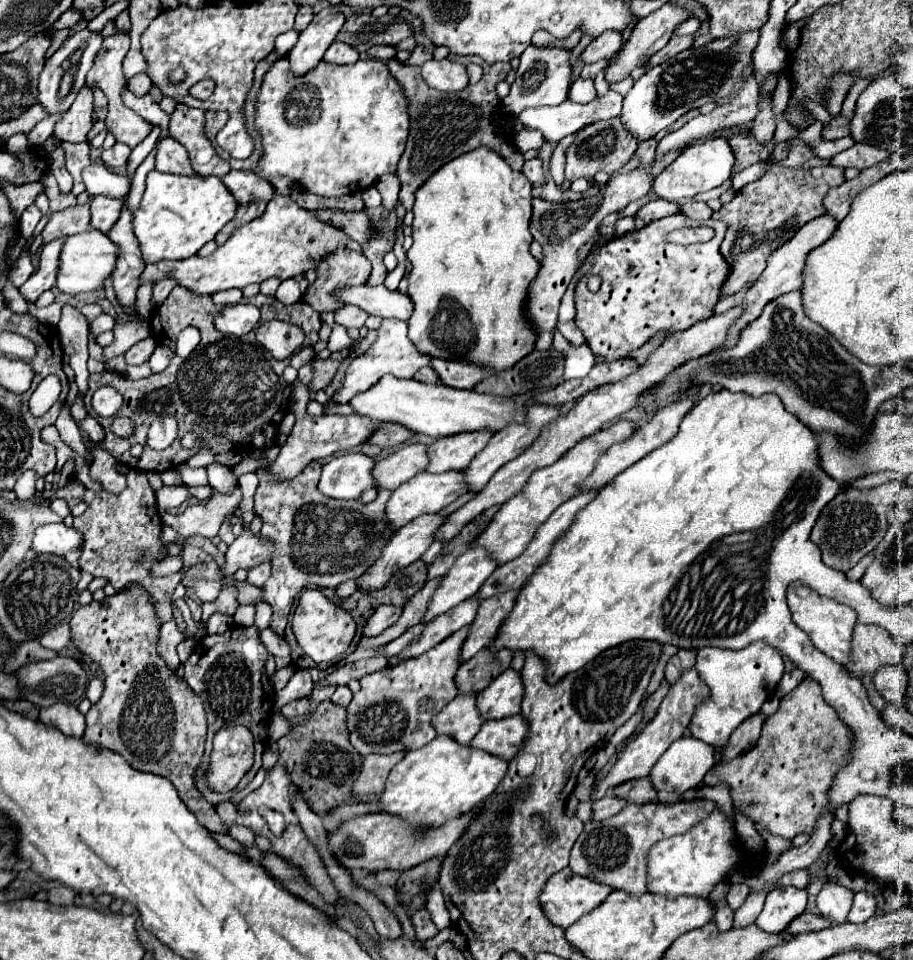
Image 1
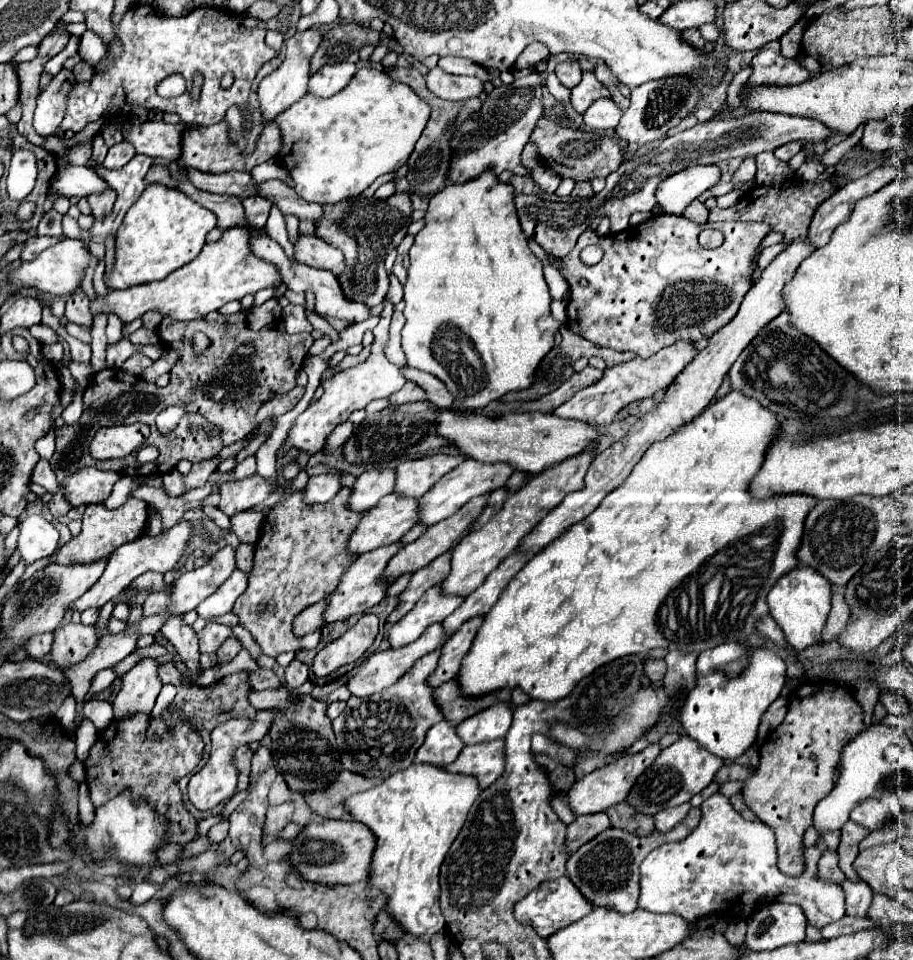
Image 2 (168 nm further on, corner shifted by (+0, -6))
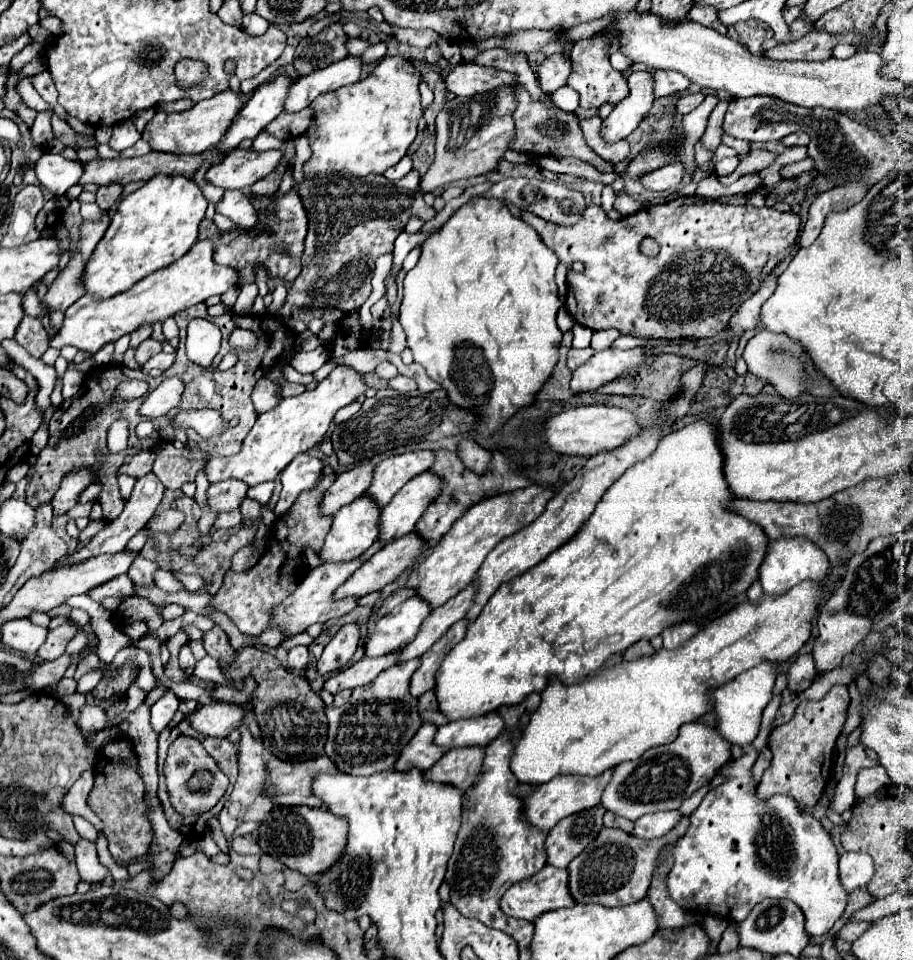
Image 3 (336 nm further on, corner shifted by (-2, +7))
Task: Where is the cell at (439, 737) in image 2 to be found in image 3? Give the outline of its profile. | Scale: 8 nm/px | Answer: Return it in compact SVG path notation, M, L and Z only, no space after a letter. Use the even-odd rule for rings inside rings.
M430 722L422 724L416 736L408 742L408 746L404 746L394 770L410 770L412 766L418 770L432 768L434 762L442 758L442 754L446 752L442 746L434 742L436 730L438 726L430 726Z

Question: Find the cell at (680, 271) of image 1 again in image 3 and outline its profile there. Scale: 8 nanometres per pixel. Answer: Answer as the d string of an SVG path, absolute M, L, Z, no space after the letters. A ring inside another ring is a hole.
M680 196L664 204L642 208L620 220L610 220L602 206L588 206L582 220L568 228L546 222L530 212L524 212L522 220L540 234L542 242L556 252L560 262L566 266L572 266L576 260L584 262L584 274L568 268L566 310L578 324L590 330L616 328L626 336L664 340L686 336L710 338L720 334L738 306L758 290L762 274L770 274L776 264L790 254L800 230L800 216L796 218L794 212L778 212L766 206L728 206L700 196ZM644 238L654 238L660 244L658 256L640 252Z

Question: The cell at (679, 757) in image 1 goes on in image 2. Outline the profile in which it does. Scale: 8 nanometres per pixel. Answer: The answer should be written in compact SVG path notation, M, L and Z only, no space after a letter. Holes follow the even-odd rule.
M680 737L674 745L664 749L656 757L656 761L636 779L626 797L626 803L644 815L656 815L662 809L682 805L690 801L696 793L700 793L706 785L710 785L714 773L722 767L722 763L724 761L720 757L702 749L694 739Z

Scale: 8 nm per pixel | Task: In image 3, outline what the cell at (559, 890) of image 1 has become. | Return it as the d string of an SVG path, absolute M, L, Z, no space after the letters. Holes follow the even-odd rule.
M550 864L532 878L516 882L502 896L502 910L512 918L524 918L528 922L534 922L544 912L574 904L576 900L568 890L568 870Z

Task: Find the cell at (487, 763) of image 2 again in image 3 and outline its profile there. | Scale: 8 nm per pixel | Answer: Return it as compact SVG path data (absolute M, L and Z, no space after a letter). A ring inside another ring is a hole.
M466 746L448 750L428 772L426 778L434 782L454 784L460 790L468 790L480 774L480 766L484 764L484 748L482 746Z

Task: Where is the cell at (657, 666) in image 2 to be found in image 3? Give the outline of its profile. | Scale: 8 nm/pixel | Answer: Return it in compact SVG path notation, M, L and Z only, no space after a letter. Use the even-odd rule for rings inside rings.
M640 640L640 642L636 642L632 648L624 650L624 660L638 660L638 658L642 658L642 656L652 656L654 652L656 652L656 650L650 646L650 642Z

